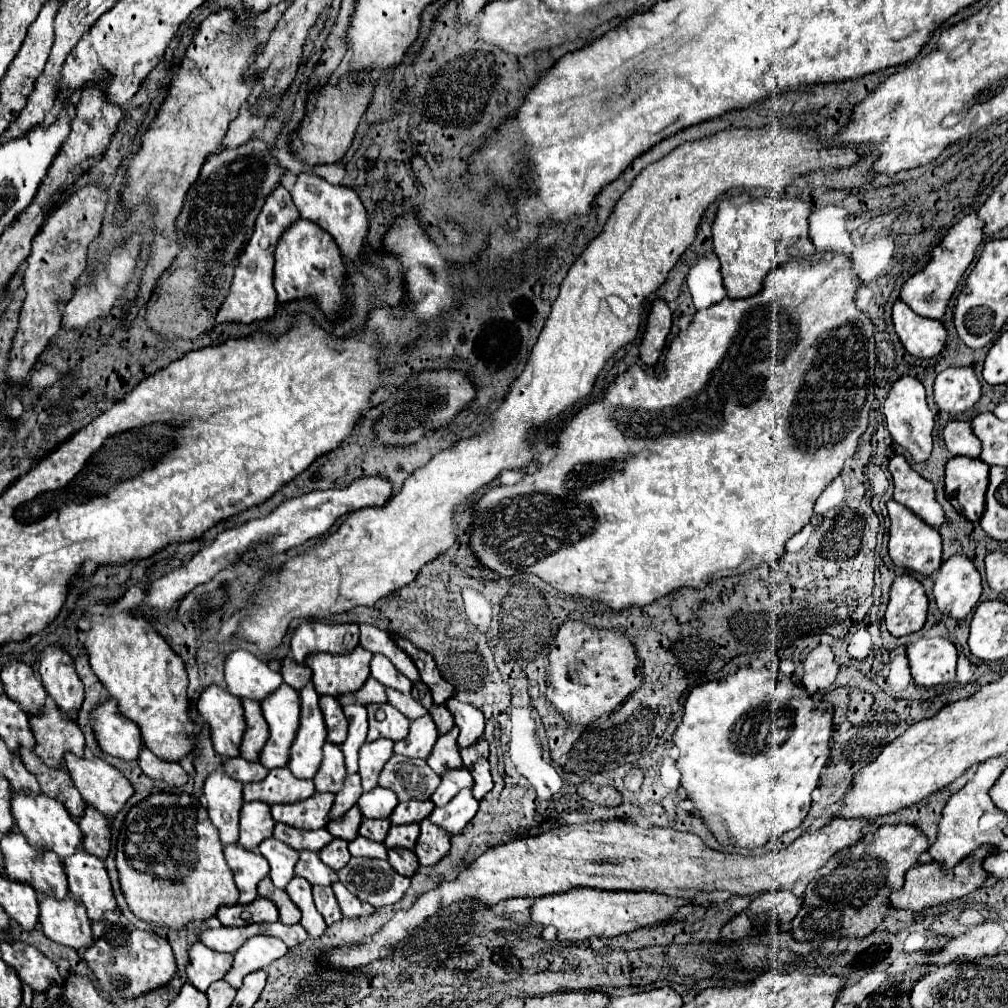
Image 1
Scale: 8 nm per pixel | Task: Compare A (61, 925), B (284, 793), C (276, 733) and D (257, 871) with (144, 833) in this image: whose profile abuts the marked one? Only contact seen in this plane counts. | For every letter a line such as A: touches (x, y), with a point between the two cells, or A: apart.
A: apart
B: apart
C: apart
D: touches (231, 872)

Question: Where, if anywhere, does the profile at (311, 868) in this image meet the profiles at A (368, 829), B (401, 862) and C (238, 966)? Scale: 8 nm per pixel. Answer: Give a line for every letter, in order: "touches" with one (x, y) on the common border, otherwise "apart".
A: apart
B: apart
C: apart

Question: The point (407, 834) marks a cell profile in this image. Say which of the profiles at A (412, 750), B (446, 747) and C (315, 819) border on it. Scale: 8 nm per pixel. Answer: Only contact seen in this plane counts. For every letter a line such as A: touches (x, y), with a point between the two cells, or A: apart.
A: apart
B: apart
C: apart

